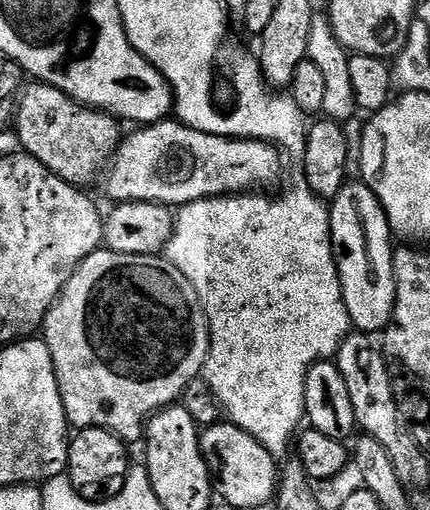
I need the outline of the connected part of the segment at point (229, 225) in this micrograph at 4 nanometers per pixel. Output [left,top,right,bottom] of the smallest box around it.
[166,187,350,459]

